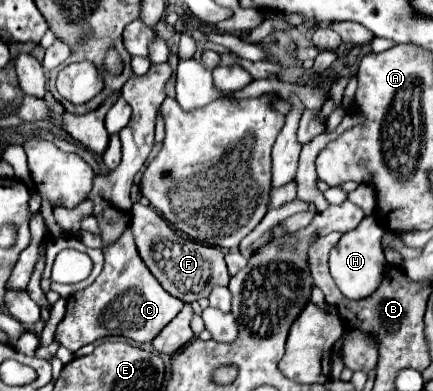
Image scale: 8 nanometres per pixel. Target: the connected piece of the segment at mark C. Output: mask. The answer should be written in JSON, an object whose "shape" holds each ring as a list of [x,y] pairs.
{"shape":[[[130,226],[116,242],[102,246],[100,250],[104,252],[104,268],[100,276],[88,288],[68,298],[66,316],[56,328],[56,342],[70,352],[104,336],[124,336],[138,344],[150,342],[184,306],[184,302],[168,294],[146,268]]]}

